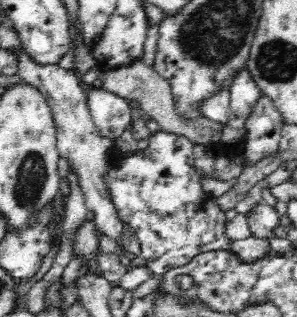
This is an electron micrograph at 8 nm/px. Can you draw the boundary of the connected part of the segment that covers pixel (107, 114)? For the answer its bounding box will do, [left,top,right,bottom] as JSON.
[88,87,135,141]

